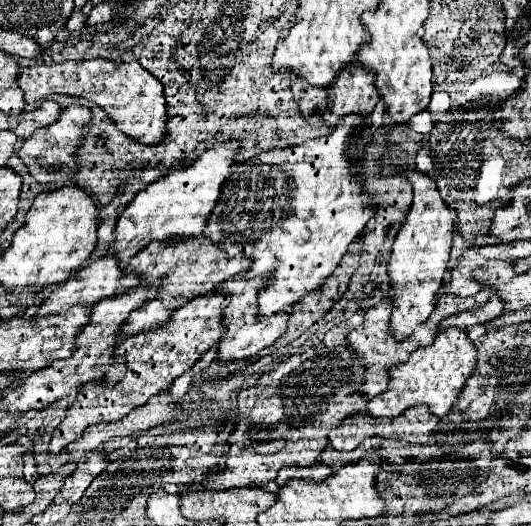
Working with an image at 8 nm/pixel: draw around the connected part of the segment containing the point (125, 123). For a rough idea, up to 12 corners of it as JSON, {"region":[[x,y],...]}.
{"region":[[137,61],[33,65],[25,103],[85,97],[123,135],[165,137],[163,85]]}

